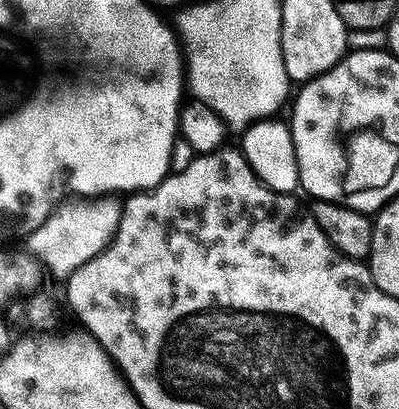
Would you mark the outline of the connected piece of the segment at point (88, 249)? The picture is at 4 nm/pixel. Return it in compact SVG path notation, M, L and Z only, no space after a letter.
M77 197L72 200L74 203L62 202L39 229L27 236L29 254L41 260L48 270L50 267L61 281L68 280L71 272L100 255L117 238L122 204L113 199L116 198Z

